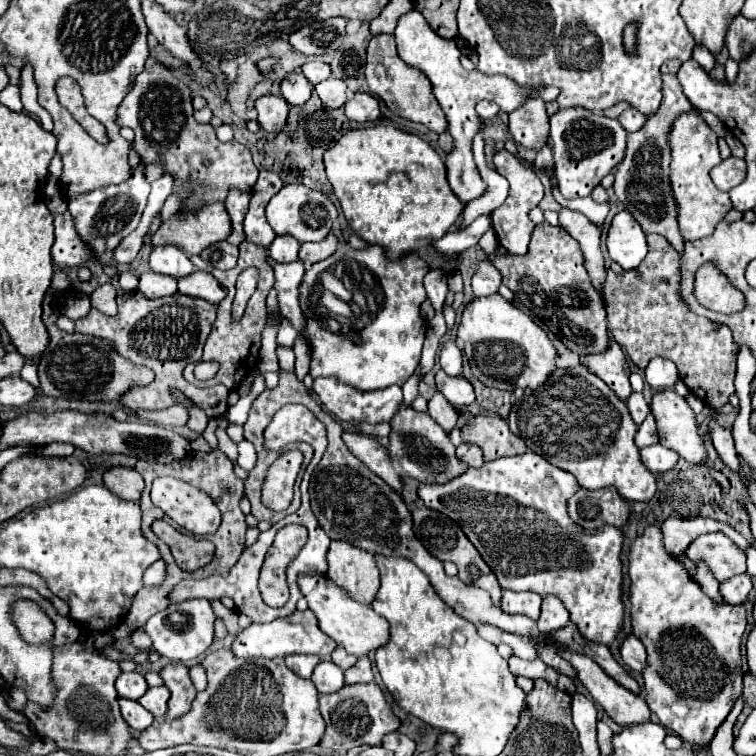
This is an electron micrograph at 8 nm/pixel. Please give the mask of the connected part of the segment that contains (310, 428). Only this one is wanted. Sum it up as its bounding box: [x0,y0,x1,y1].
[264,405,326,461]

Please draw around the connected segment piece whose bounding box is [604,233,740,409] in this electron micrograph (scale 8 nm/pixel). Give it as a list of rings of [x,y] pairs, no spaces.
[[[656,233],[648,234],[646,240],[648,253],[637,270],[623,271],[621,274],[612,273],[610,269],[606,271],[604,297],[610,333],[640,369],[646,369],[648,361],[654,357],[666,357],[674,361],[680,371],[680,379],[688,385],[688,389],[696,397],[700,397],[708,407],[718,409],[724,403],[728,403],[728,397],[736,391],[734,373],[740,347],[732,339],[732,331],[726,325],[714,323],[706,317],[692,313],[688,303],[680,297],[680,255],[672,249],[672,245]]]

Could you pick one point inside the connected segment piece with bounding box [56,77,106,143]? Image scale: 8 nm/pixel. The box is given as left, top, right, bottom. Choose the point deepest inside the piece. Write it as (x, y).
(69, 93)

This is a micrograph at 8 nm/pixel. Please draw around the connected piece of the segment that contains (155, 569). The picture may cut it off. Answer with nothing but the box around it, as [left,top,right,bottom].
[144,559,166,587]

